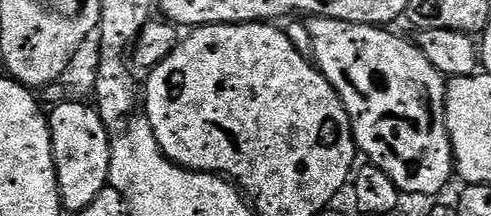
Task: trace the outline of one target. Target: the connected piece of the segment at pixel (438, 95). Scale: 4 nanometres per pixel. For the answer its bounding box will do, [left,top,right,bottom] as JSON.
[309,17,456,197]

